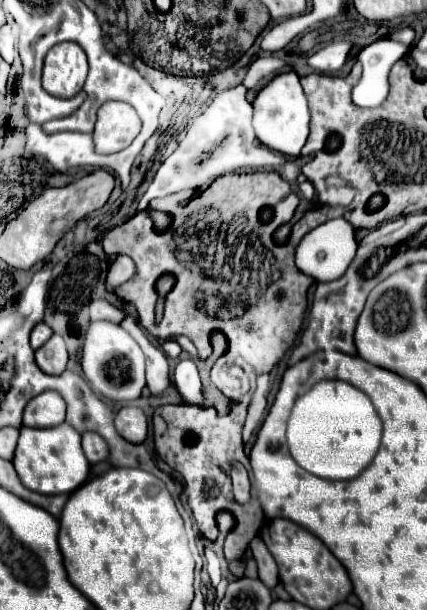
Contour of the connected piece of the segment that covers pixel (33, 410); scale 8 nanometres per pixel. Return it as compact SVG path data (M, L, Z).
M44 391L28 401L22 417L24 427L54 427L64 421L66 403L56 391Z

